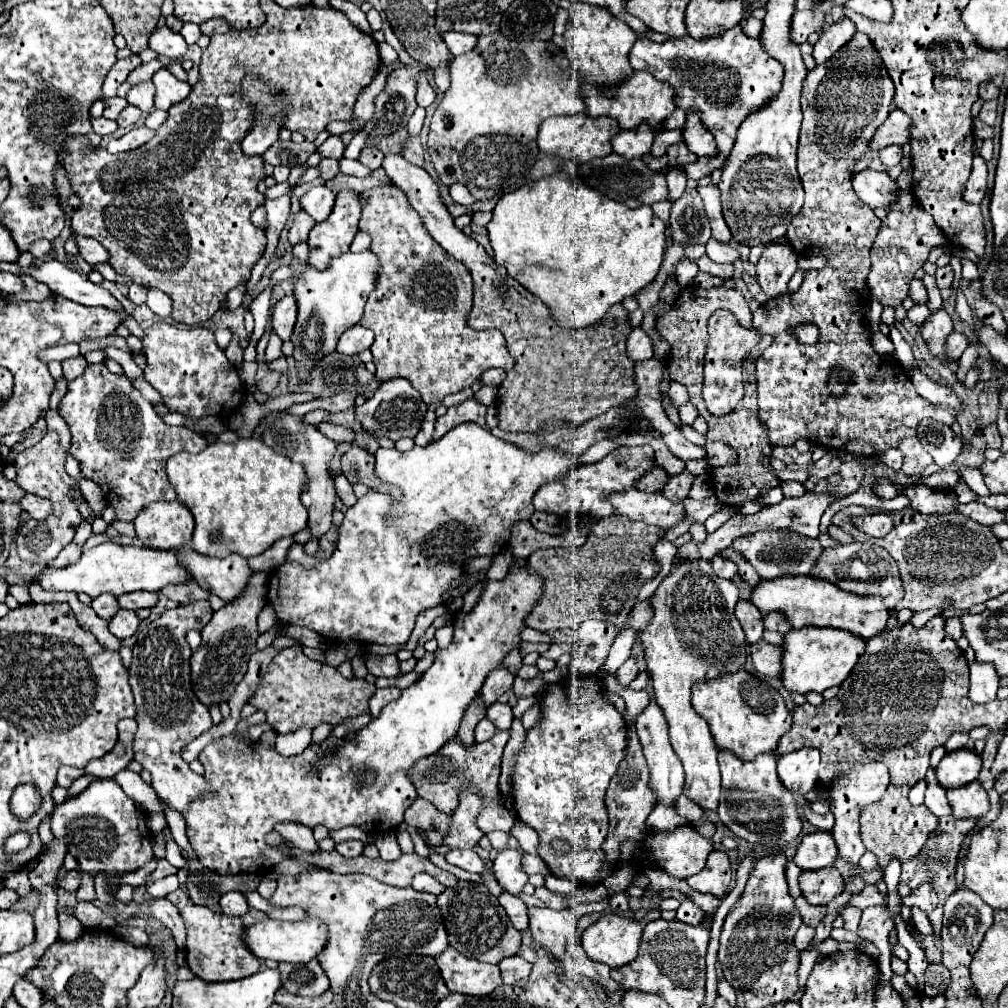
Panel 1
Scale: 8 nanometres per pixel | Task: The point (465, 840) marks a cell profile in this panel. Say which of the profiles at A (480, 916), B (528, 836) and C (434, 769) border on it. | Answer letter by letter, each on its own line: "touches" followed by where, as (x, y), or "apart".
A: apart
B: apart
C: touches (479, 810)

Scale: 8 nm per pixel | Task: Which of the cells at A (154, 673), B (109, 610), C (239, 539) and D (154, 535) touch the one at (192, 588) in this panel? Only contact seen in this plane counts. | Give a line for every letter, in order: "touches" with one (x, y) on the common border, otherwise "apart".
A: touches (192, 601)
B: apart
C: apart
D: apart

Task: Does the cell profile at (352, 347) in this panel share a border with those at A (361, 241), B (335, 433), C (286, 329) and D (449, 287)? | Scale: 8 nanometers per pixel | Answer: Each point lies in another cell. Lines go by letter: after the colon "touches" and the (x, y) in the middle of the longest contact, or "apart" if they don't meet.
A: apart
B: apart
C: apart
D: touches (370, 330)

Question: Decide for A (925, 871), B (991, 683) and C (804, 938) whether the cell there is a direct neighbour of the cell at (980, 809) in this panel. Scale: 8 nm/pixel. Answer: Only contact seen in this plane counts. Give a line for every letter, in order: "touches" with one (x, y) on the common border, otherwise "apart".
A: touches (964, 818)
B: apart
C: apart

